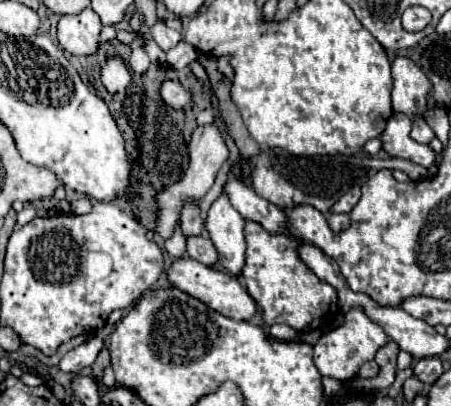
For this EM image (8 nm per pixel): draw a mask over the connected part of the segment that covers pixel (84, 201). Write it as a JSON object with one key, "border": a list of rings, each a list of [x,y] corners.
{"border":[[[76,198],[76,200],[72,200],[72,210],[70,210],[70,214],[88,214],[92,210],[92,202],[88,200],[88,198]]]}

